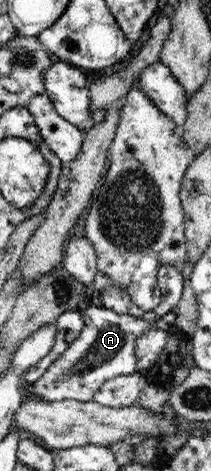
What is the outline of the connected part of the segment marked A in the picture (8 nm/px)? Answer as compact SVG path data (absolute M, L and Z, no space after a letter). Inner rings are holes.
M90 306L80 311L83 327L77 341L71 342L67 351L63 351L63 357L59 357L41 379L31 383L27 387L27 399L33 397L47 402L76 400L83 403L94 401L95 392L115 377L130 375L131 373L145 373L139 371L135 360L135 341L149 328L171 330L175 327L178 310L177 307L159 317L157 321L145 321L140 317L120 314L105 306Z

